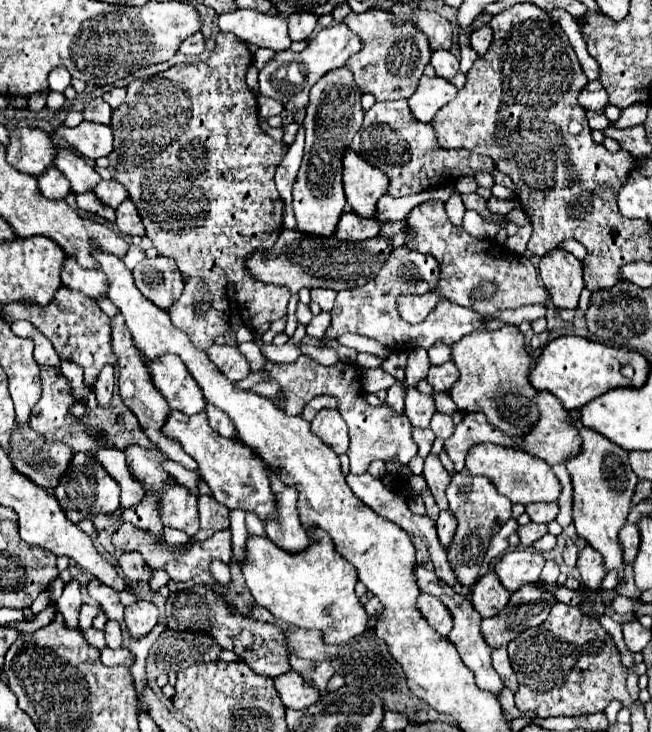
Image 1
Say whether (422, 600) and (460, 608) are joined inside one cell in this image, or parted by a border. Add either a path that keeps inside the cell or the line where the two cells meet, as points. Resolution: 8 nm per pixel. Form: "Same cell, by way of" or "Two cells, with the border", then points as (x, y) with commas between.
Two cells, with the border (422, 592), (438, 597), (451, 612), (453, 628), (448, 638)

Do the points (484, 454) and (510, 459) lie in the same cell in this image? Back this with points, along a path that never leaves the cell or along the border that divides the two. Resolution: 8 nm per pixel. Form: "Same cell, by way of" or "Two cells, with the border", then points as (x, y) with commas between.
Same cell, by way of (495, 456)

